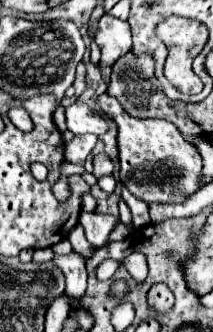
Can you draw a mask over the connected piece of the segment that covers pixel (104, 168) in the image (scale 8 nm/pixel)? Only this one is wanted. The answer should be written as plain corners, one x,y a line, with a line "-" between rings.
104,154
94,156
94,176
96,178
102,178
106,174
112,174
112,162

